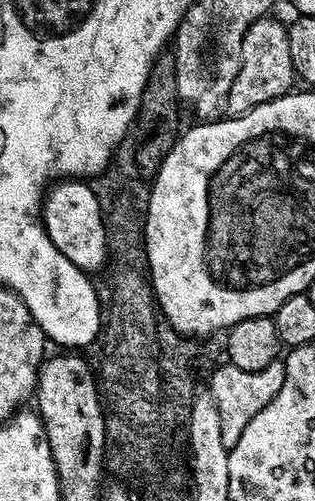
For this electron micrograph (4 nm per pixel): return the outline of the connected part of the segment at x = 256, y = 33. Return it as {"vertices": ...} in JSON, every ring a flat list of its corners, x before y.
{"vertices":[[266,16,252,24,245,32,241,44,241,66,224,104,228,117,243,116,249,109,286,96,292,91,296,75,292,66,292,55,289,54,287,29,285,24,282,25,273,19,273,16]]}

